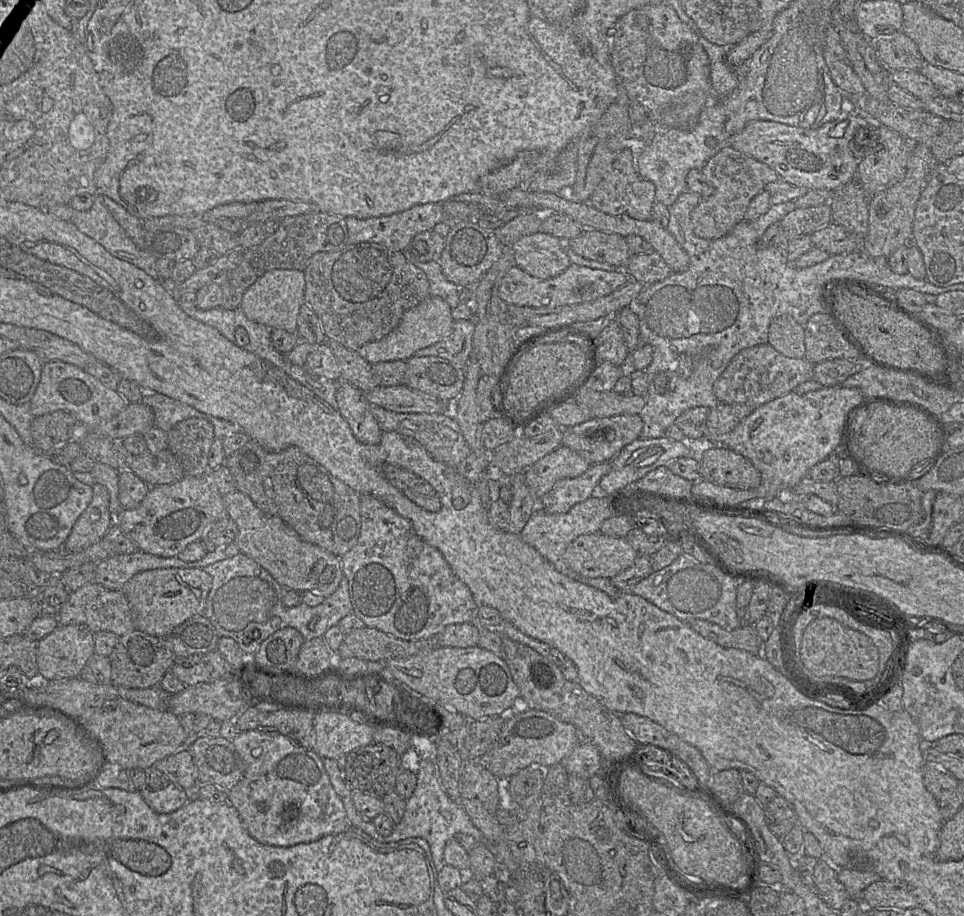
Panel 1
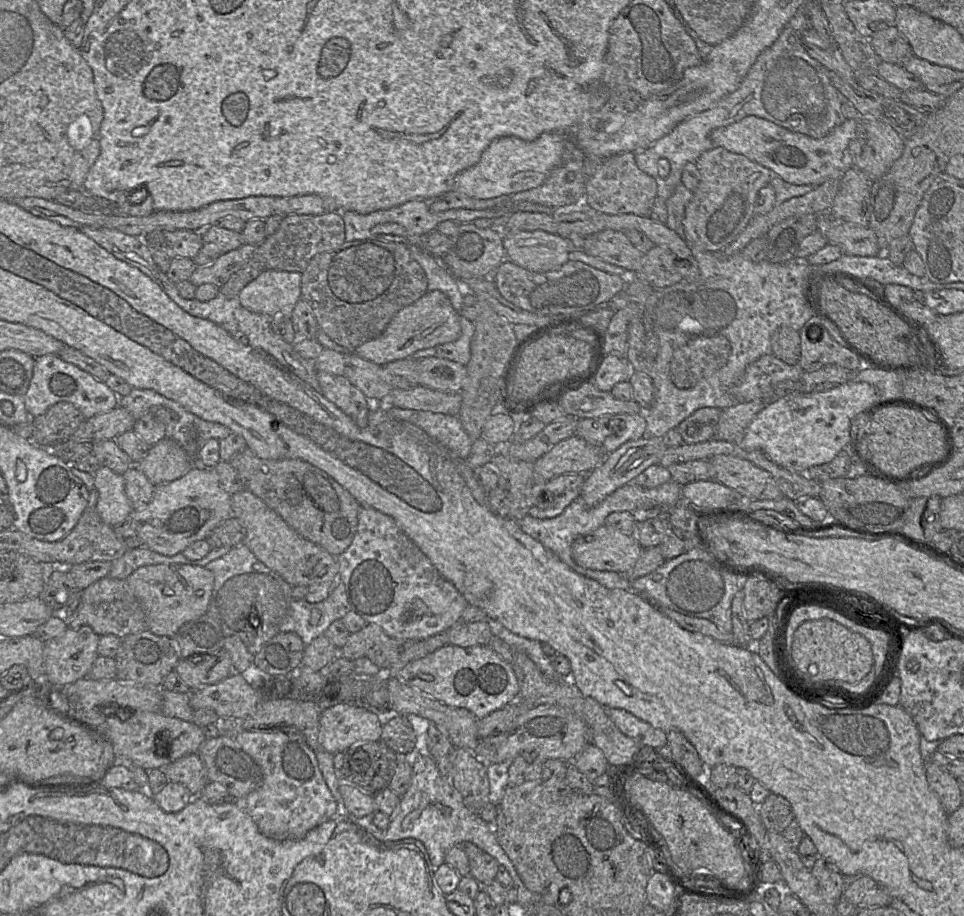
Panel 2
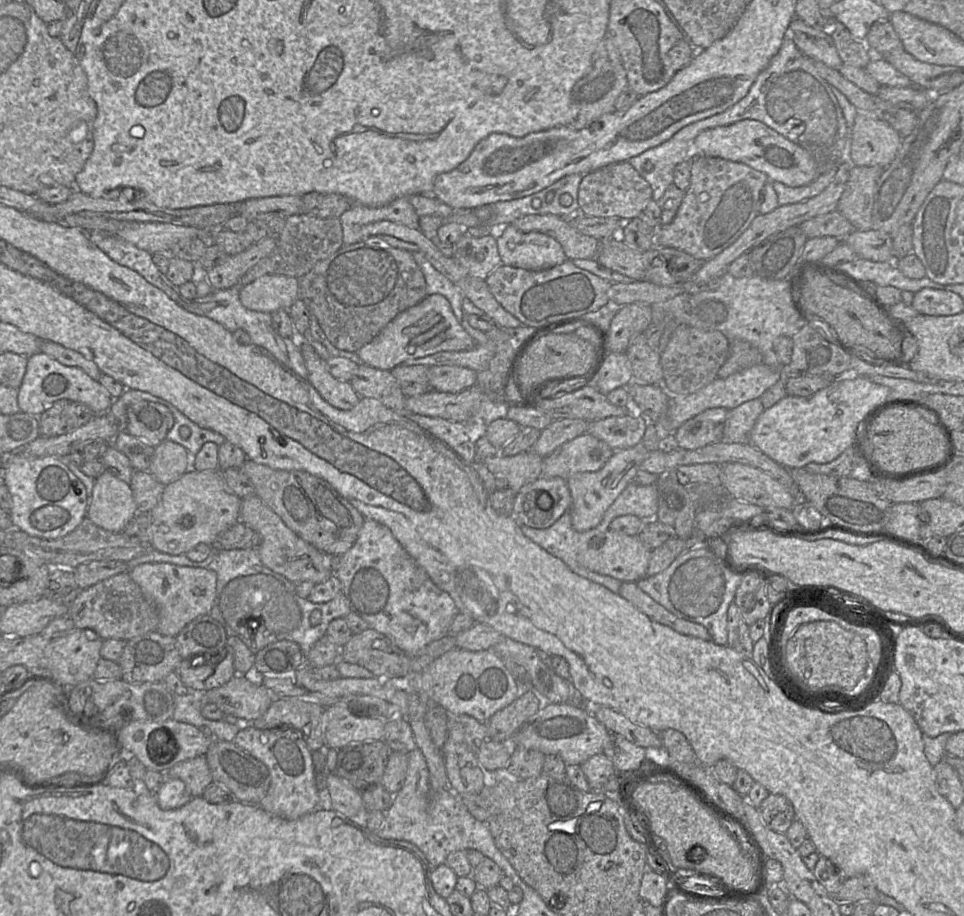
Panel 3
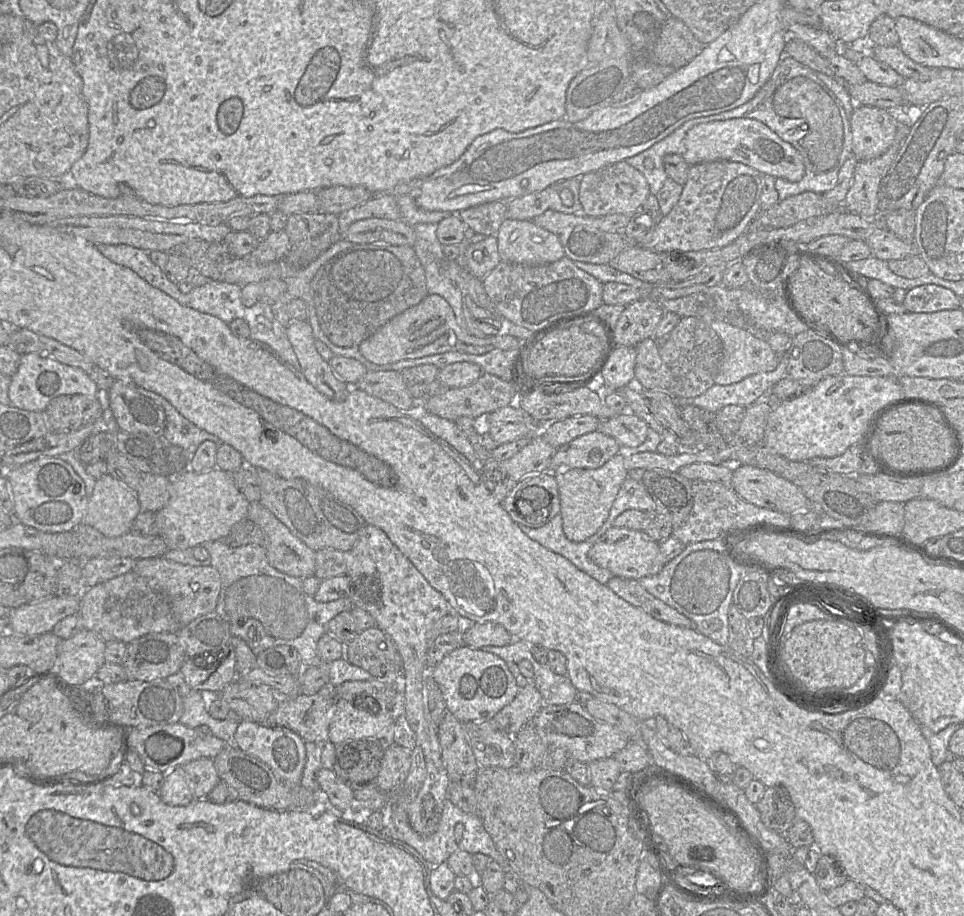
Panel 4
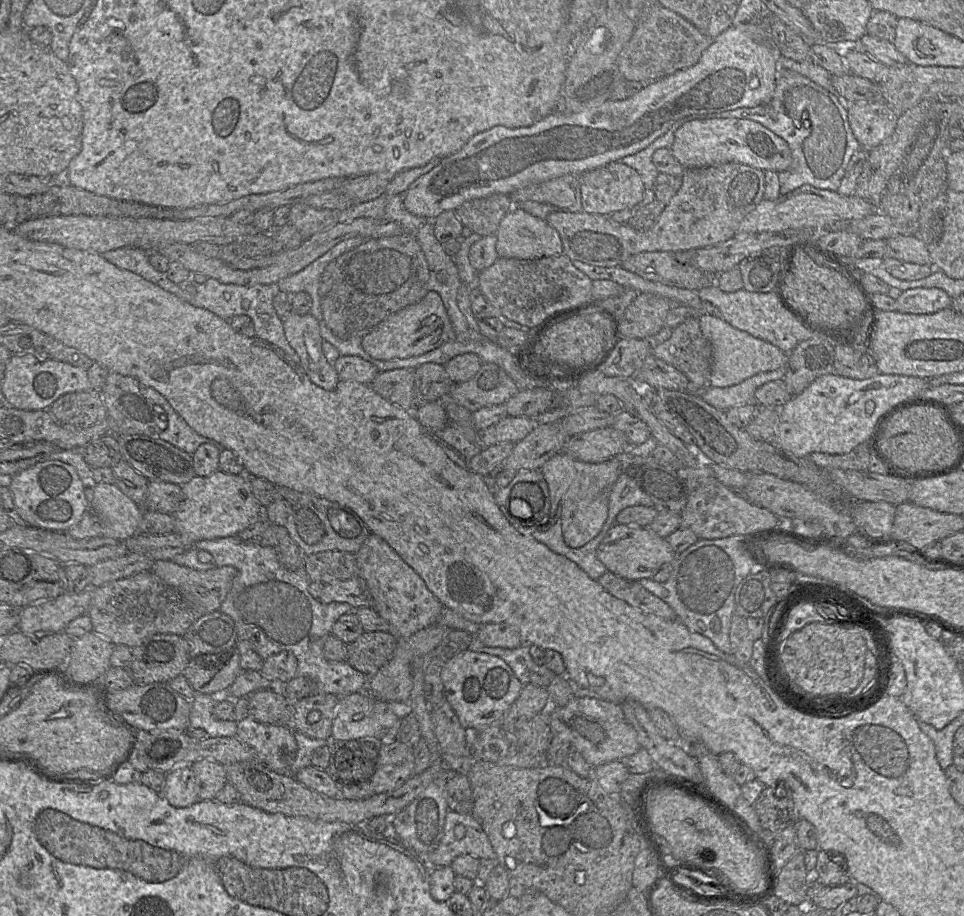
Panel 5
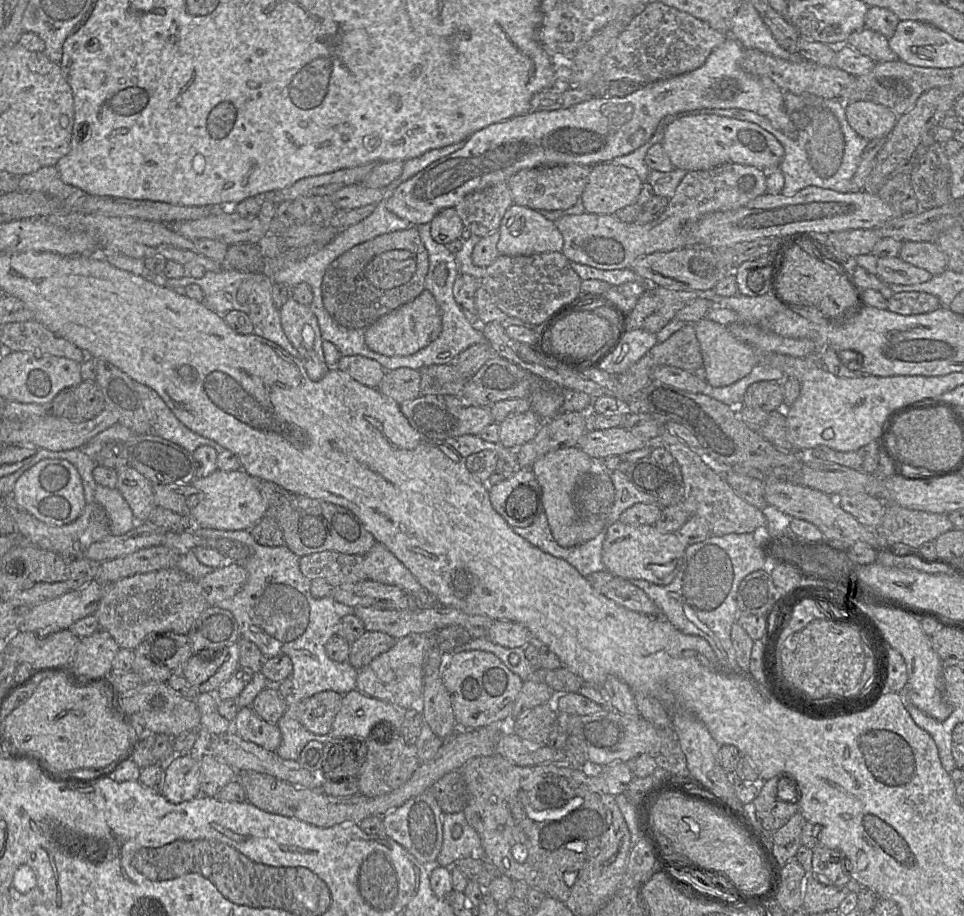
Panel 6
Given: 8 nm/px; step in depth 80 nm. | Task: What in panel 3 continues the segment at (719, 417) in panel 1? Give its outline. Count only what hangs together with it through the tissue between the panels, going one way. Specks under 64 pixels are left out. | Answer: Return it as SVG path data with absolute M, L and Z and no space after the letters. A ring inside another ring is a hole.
M759 398L729 410L722 441L749 444L751 431L764 410Z

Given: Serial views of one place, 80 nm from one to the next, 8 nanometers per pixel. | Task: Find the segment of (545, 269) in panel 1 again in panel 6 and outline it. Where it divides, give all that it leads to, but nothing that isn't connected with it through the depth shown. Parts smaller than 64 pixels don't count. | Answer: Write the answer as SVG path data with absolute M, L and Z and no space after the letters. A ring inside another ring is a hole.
M513 204L505 213L500 227L497 249L500 255L529 256L562 252L564 239L551 220L540 212Z

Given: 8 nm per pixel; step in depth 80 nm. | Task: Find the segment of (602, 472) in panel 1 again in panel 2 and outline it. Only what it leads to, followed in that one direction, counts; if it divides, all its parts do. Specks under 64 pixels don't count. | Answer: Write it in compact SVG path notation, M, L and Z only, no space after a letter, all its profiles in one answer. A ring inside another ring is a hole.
M564 474L545 483L535 483L529 494L531 517L551 519L561 515L576 500L587 474Z

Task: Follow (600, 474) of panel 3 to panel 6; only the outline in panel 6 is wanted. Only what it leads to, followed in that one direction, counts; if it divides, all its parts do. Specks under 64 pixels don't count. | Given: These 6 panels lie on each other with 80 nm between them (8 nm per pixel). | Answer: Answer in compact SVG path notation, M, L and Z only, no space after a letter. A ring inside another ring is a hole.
M576 446L550 451L538 458L530 468L542 489L543 509L552 536L564 548L585 543L596 537L604 528L604 521L599 516L582 516L574 500L580 481L596 471L598 465L601 465L601 461L595 461Z

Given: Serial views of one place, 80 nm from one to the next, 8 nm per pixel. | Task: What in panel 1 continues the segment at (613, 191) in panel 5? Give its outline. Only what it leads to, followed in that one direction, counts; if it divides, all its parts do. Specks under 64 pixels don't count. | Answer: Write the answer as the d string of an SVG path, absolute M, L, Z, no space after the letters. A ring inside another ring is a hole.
M625 148L620 151L608 167L603 179L589 198L589 204L595 209L612 216L626 214L637 220L650 220L655 203L655 185L638 173L635 156Z

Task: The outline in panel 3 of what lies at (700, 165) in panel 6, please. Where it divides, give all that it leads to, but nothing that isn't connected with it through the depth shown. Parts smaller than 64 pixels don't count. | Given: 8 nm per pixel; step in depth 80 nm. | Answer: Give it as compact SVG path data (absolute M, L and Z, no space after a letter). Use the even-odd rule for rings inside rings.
M744 119L700 132L694 140L694 150L696 156L719 157L744 163L763 172L770 180L779 181L789 187L804 186L817 176L815 161L808 151L753 119Z

